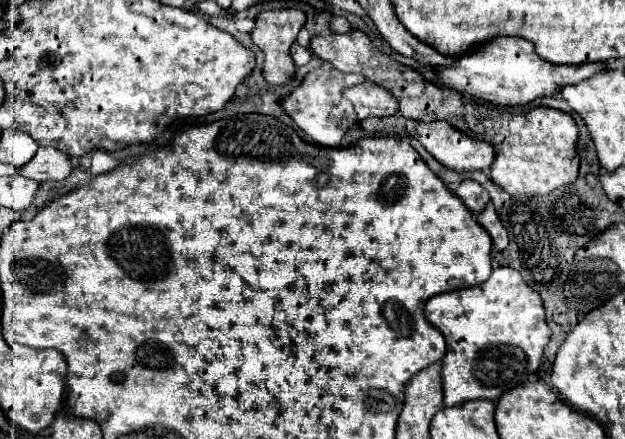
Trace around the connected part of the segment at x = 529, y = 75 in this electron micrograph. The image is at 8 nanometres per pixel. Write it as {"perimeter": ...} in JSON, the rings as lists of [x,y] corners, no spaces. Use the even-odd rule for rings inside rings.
{"perimeter":[[[496,37],[466,57],[458,57],[450,69],[440,69],[438,77],[452,89],[484,99],[496,107],[528,107],[542,97],[556,97],[564,85],[574,85],[598,71],[608,69],[606,63],[580,63],[580,65],[554,65],[534,53],[534,45],[526,39]]]}

